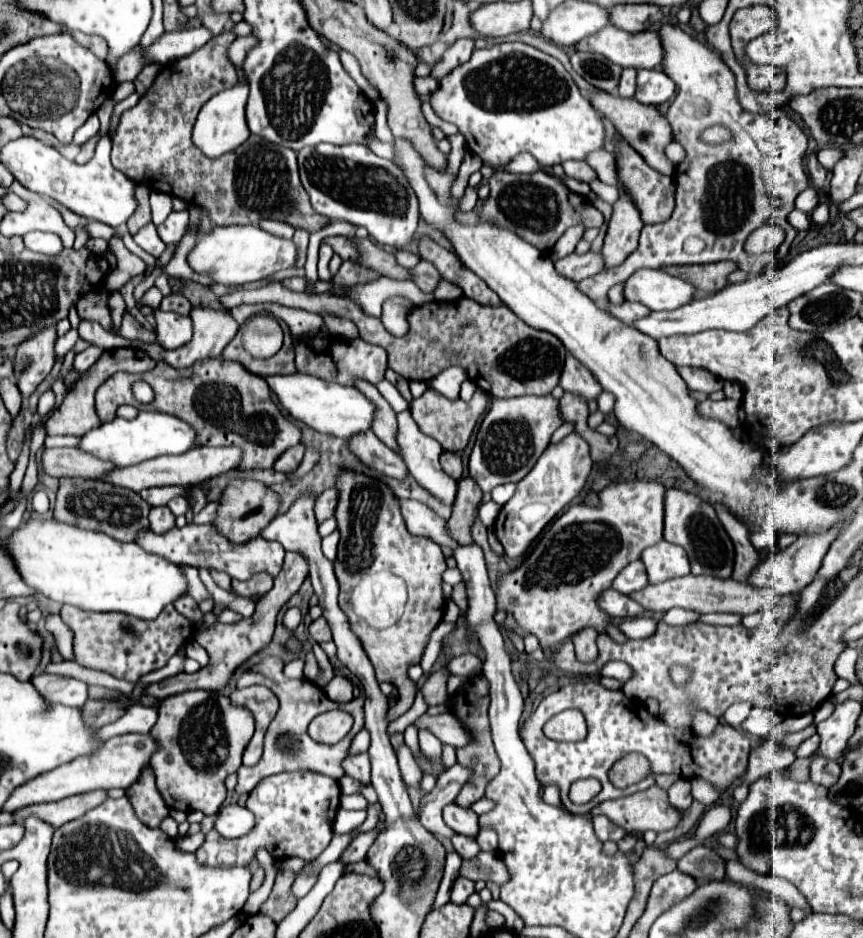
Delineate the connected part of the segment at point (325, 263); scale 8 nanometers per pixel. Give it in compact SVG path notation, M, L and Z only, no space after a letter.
M321 246L319 250L319 278L321 280L331 280L331 274L329 274L331 256L333 256L333 250L329 250L329 246Z

